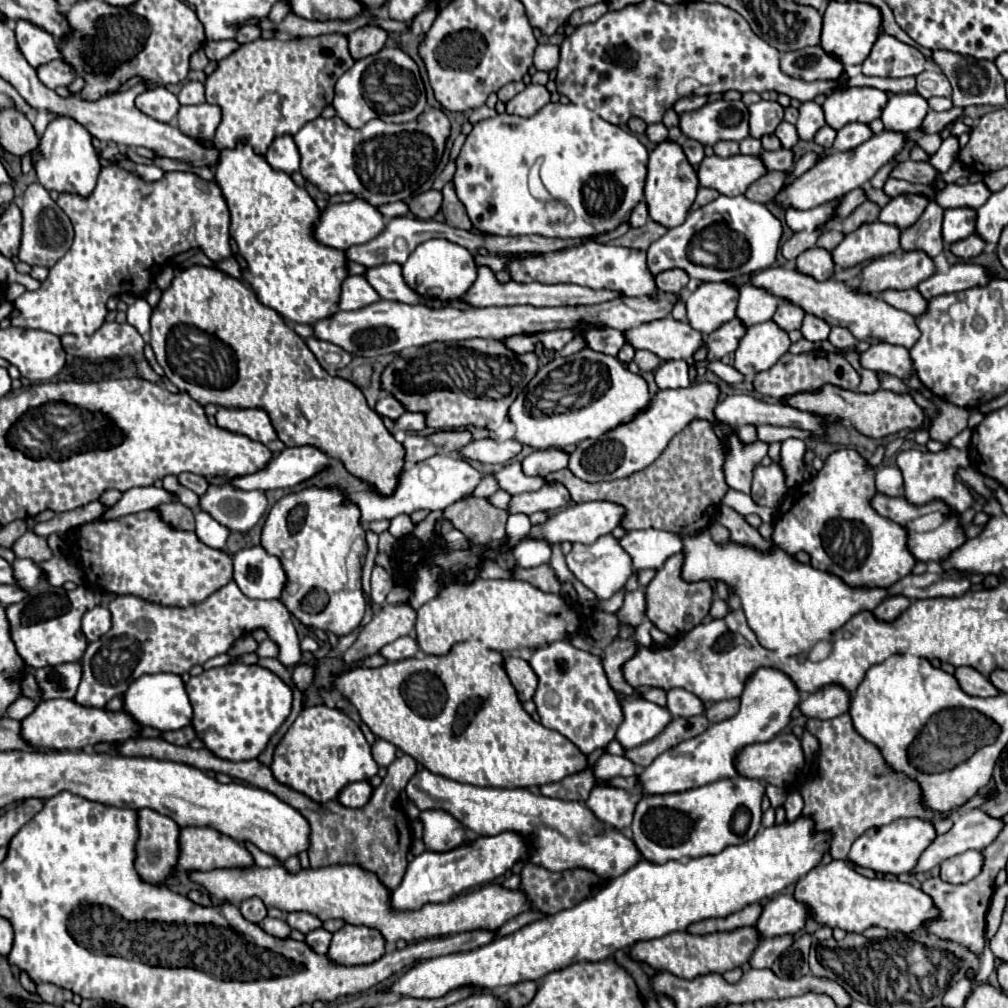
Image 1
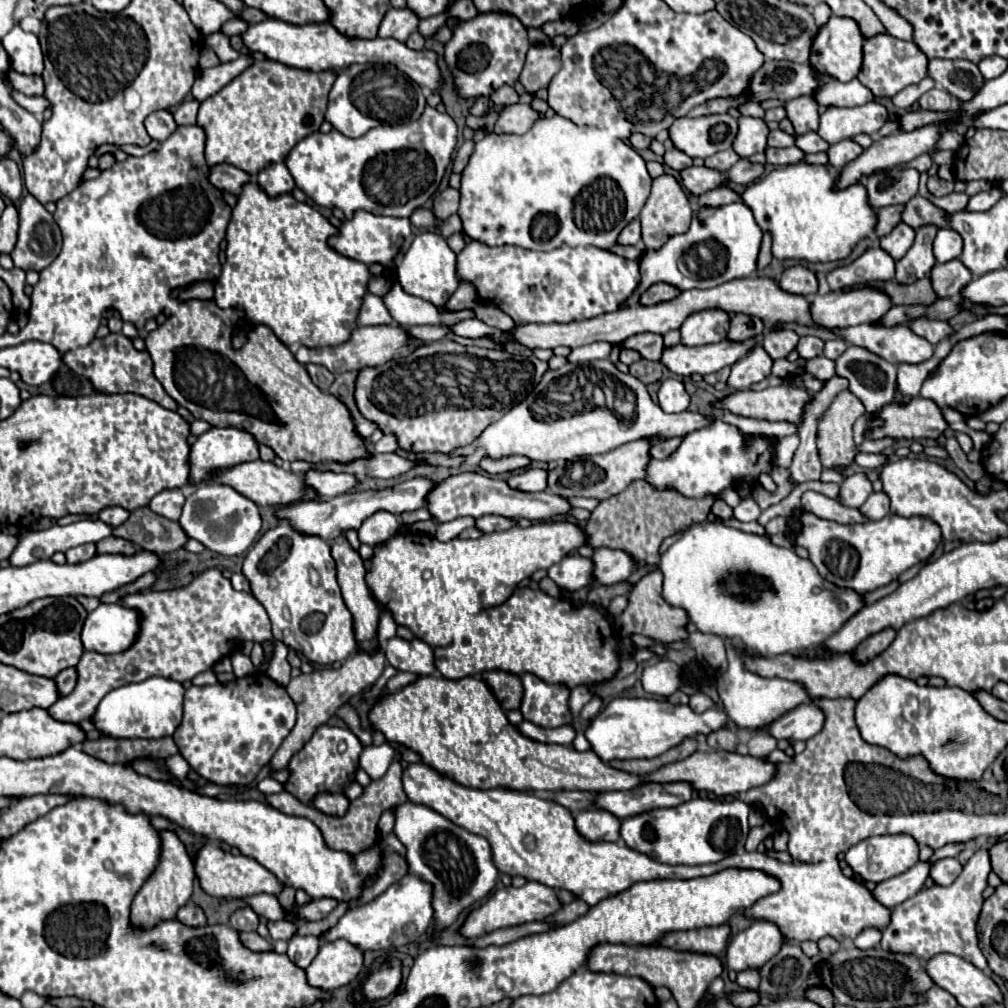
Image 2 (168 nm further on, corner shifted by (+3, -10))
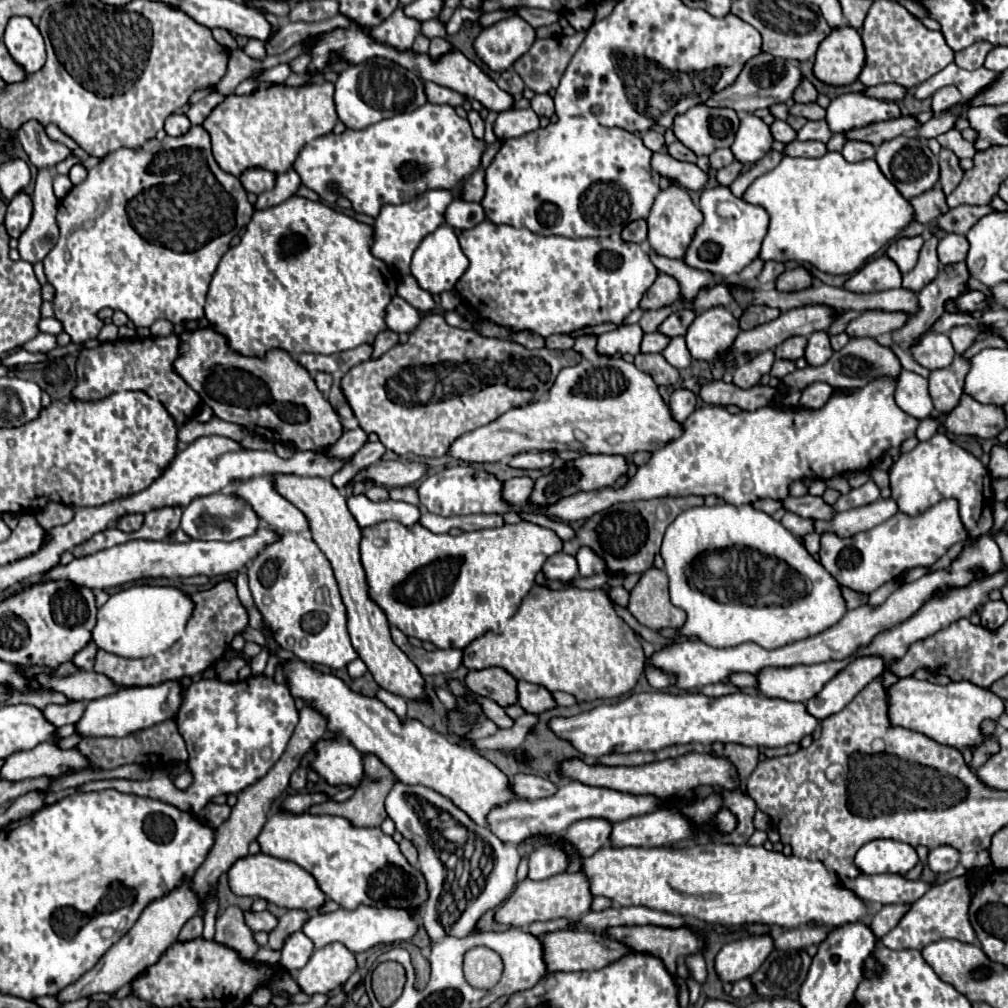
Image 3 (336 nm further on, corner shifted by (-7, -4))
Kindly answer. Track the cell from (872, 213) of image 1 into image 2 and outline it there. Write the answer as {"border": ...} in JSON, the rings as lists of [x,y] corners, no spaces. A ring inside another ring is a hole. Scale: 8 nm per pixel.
{"border":[[[890,205],[890,207],[882,207],[876,211],[876,237],[884,237],[886,233],[890,233],[898,223],[900,223],[900,213],[902,207],[900,205]]]}

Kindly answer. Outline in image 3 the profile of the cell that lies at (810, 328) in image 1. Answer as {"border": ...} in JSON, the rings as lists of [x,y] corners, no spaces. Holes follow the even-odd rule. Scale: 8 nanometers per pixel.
{"border":[[[818,331],[808,337],[808,347],[806,347],[804,357],[810,365],[824,365],[832,353],[834,351],[830,347],[830,337],[826,331]]]}

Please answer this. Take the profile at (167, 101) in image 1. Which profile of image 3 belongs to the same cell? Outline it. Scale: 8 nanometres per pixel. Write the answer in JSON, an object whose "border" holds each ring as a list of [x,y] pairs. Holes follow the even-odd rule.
{"border":[[[178,113],[170,115],[170,117],[166,119],[166,125],[164,125],[164,129],[166,129],[166,133],[168,133],[170,137],[184,135],[190,127],[192,127],[192,125],[190,125],[188,117],[186,117],[186,115],[178,115]]]}

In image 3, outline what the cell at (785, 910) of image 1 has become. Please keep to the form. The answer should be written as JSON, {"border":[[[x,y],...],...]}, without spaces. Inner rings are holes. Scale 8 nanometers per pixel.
{"border":[[[746,935],[738,941],[726,943],[716,959],[714,969],[724,983],[736,983],[740,979],[750,977],[764,959],[772,953],[772,937],[770,935]]]}

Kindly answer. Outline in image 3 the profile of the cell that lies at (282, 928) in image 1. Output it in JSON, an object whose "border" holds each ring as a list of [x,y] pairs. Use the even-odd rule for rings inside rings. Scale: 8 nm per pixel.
{"border":[[[228,907],[220,919],[216,919],[216,935],[214,941],[218,945],[226,945],[228,949],[234,949],[242,959],[252,959],[258,951],[258,945],[254,943],[252,931],[246,927],[242,909],[240,907]]]}

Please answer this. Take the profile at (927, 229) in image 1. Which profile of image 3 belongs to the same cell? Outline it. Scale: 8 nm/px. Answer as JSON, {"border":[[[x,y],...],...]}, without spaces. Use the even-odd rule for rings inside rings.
{"border":[[[928,237],[924,241],[924,247],[920,251],[920,259],[918,259],[916,267],[902,277],[902,287],[904,289],[918,293],[920,289],[924,289],[936,277],[938,265],[940,265],[938,255],[936,255],[936,245],[938,245],[936,237]]]}

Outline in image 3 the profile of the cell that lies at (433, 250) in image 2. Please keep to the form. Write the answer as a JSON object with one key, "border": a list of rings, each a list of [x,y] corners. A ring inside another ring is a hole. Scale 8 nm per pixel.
{"border":[[[442,225],[434,233],[426,235],[412,255],[412,275],[416,277],[418,285],[432,295],[440,295],[444,291],[454,289],[456,281],[462,277],[466,267],[468,267],[468,259],[460,249],[454,231],[448,225]]]}

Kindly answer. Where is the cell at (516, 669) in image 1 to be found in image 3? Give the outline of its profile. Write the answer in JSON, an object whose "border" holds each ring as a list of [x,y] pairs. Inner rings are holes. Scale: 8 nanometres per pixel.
{"border":[[[500,667],[470,671],[464,681],[472,693],[480,697],[488,697],[496,701],[500,707],[510,707],[518,701],[516,679]]]}

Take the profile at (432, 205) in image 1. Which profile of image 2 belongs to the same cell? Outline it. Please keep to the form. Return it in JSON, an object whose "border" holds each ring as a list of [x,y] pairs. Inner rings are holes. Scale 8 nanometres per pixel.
{"border":[[[444,189],[432,203],[432,213],[438,221],[444,221],[446,217],[450,217],[452,213],[458,211],[458,199],[460,199],[460,193],[458,189]]]}

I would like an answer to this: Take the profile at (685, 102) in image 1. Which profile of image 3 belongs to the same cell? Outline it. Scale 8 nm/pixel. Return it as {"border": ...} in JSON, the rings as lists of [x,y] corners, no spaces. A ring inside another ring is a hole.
{"border":[[[760,53],[758,57],[752,57],[742,73],[738,75],[738,81],[734,81],[734,85],[728,85],[726,89],[714,93],[706,105],[708,107],[728,107],[734,111],[756,111],[756,109],[764,109],[764,107],[772,107],[776,103],[786,103],[794,89],[798,87],[802,79],[802,73],[798,69],[798,61],[784,61],[780,57],[772,57],[768,53]]]}

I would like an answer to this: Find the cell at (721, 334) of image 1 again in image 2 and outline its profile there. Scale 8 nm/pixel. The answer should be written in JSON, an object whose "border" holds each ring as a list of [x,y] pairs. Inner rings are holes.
{"border":[[[732,315],[732,325],[728,331],[730,341],[746,341],[764,333],[762,319],[750,315]]]}

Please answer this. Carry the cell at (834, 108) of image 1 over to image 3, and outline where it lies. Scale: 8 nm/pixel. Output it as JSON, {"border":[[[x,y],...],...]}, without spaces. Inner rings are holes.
{"border":[[[848,93],[836,97],[826,109],[826,123],[832,133],[866,127],[878,121],[900,117],[900,107],[894,101],[880,101],[862,93]]]}

